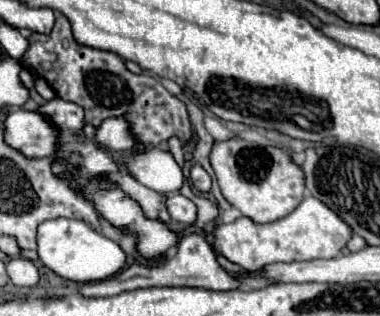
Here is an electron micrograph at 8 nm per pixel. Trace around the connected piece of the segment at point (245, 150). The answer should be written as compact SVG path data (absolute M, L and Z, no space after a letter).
M233 136L227 142L215 142L211 166L225 200L255 224L269 224L291 214L303 200L303 170L289 160L289 154L277 146L257 146Z

